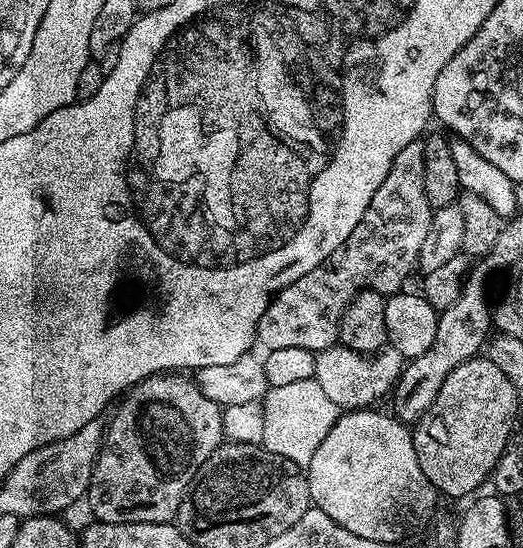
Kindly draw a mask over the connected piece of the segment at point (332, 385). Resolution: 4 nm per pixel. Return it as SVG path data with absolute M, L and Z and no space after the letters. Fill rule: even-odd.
M344 345L328 347L326 351L316 352L314 381L333 401L337 407L345 411L369 409L374 406L376 399L381 399L390 394L397 386L397 379L401 370L405 368L406 358L401 356L398 349L385 345L373 354L362 354L353 351Z

